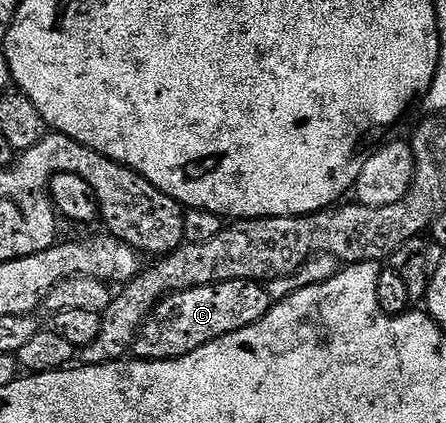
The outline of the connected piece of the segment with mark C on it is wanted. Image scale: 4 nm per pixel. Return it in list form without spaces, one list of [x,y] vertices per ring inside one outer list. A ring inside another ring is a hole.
[[[252,279],[214,283],[190,291],[178,291],[168,296],[153,309],[137,338],[133,340],[132,354],[139,359],[182,359],[216,339],[239,329],[254,327],[269,312],[271,298],[266,288]]]

